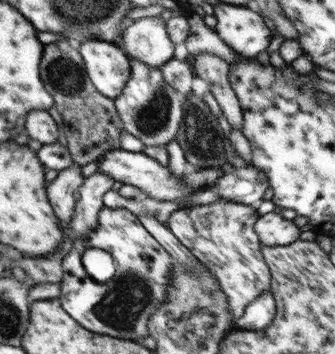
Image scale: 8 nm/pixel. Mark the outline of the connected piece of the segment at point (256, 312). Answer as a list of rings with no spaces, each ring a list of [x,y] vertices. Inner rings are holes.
[[[272,291],[261,292],[251,303],[247,304],[243,315],[235,321],[238,329],[256,331],[265,329],[275,317],[276,301]]]

